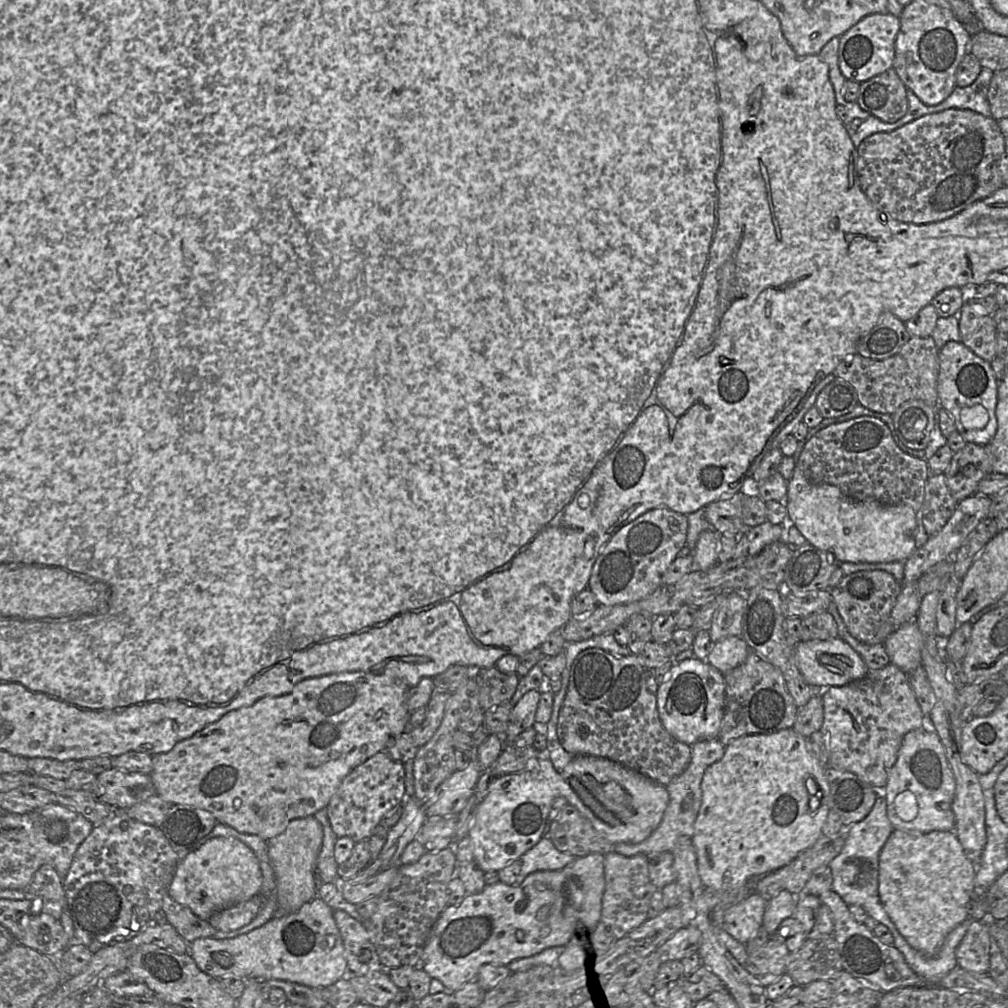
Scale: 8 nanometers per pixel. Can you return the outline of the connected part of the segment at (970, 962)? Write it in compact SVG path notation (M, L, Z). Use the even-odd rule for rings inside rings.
M988 920L973 921L956 949L957 965L970 972L988 973L990 957L994 949L994 941L988 931Z

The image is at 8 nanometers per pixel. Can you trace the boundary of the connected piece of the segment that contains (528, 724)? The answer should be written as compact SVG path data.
M542 690L528 691L513 707L508 727L503 735L504 743L511 743L523 731L534 727L536 711Z

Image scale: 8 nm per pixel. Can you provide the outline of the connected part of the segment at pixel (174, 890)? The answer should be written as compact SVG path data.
M220 836L211 838L179 861L168 894L197 917L208 921L213 914L258 895L262 882L262 871L254 852L235 837Z

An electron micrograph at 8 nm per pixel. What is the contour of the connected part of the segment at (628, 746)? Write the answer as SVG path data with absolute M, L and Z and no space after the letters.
M600 648L580 652L570 670L557 736L574 756L607 758L666 786L688 766L691 746L673 737L661 724L656 694L646 686L646 669L636 654L614 656Z

